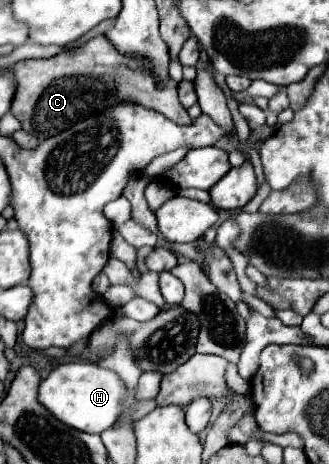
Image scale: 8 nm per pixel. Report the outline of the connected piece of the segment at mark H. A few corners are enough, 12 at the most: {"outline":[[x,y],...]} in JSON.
{"outline":[[67,362],[39,386],[63,424],[101,434],[123,410],[125,382]]}

